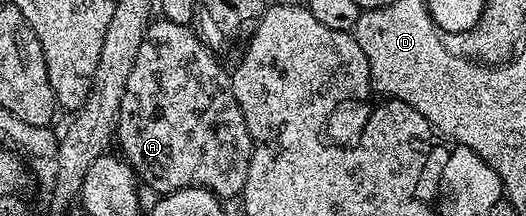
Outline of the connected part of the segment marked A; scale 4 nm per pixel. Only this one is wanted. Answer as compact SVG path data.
M154 19L146 28L144 43L140 43L140 52L136 55L135 65L132 66L132 75L128 75L128 87L124 87L124 99L120 103L116 126L116 145L122 148L120 153L124 160L134 168L134 176L145 188L147 185L154 192L154 195L175 193L181 189L207 189L219 199L237 198L241 194L244 183L248 179L250 136L248 135L248 127L244 123L244 115L236 103L234 92L230 86L231 74L222 65L225 64L214 56L214 52L198 38L197 32L191 26L172 23L165 19Z

